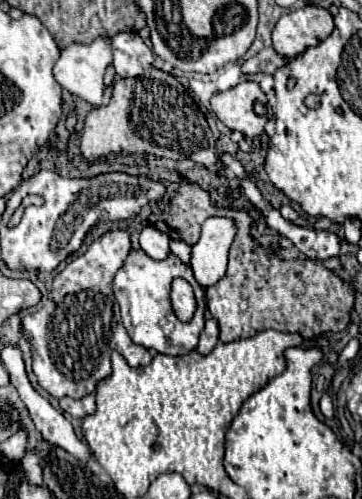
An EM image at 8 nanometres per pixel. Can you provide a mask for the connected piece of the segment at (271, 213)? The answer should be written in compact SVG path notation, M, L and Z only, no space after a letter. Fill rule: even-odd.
M221 153L219 155L219 159L221 159L221 163L241 181L241 185L243 185L243 191L245 191L245 195L249 197L249 201L261 211L261 215L265 217L265 221L267 221L267 225L271 227L271 229L275 229L279 235L283 235L283 237L287 237L301 253L305 253L309 259L315 259L315 261L321 261L321 259L331 259L331 257L335 257L337 253L339 253L339 247L341 247L341 243L339 243L339 239L337 239L337 235L335 233L329 233L329 231L319 231L319 229L309 229L309 227L299 227L299 225L293 225L291 221L287 221L287 219L283 219L281 217L281 213L275 209L275 207L271 207L271 203L263 197L263 193L259 191L259 187L255 185L255 181L245 173L245 169L243 169L243 165L241 165L241 161L237 161L233 155L229 155L229 153Z

